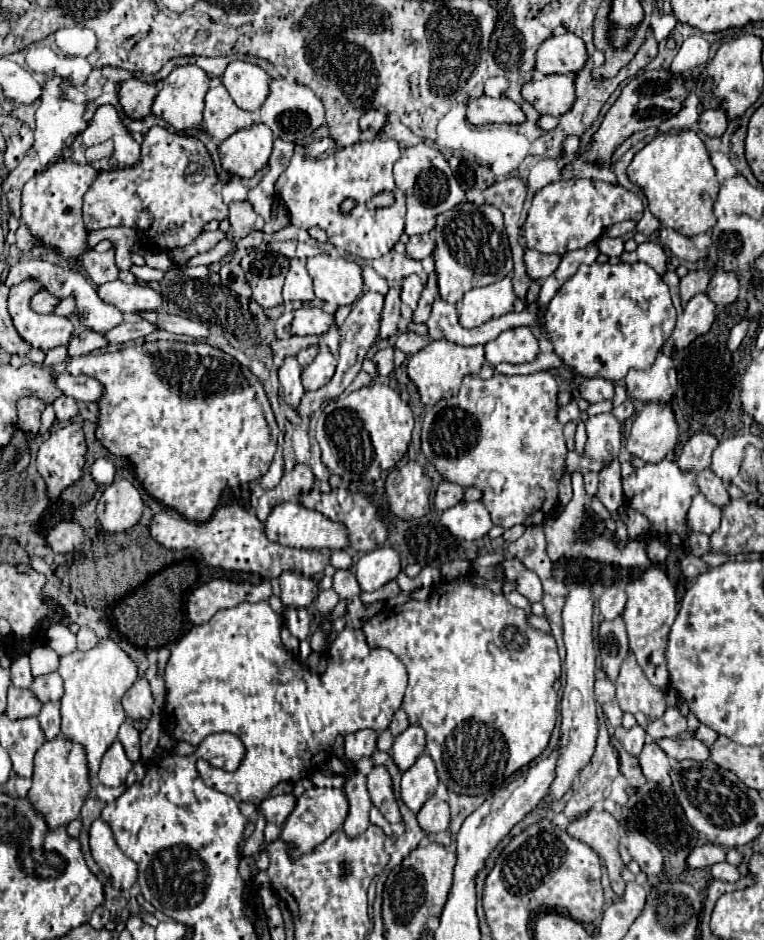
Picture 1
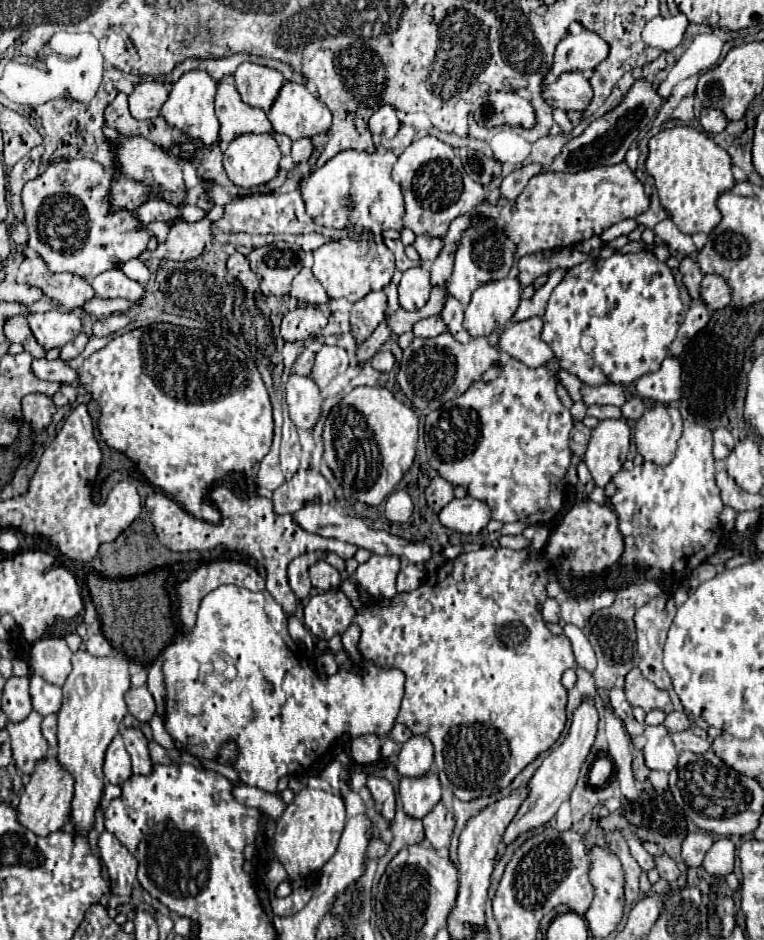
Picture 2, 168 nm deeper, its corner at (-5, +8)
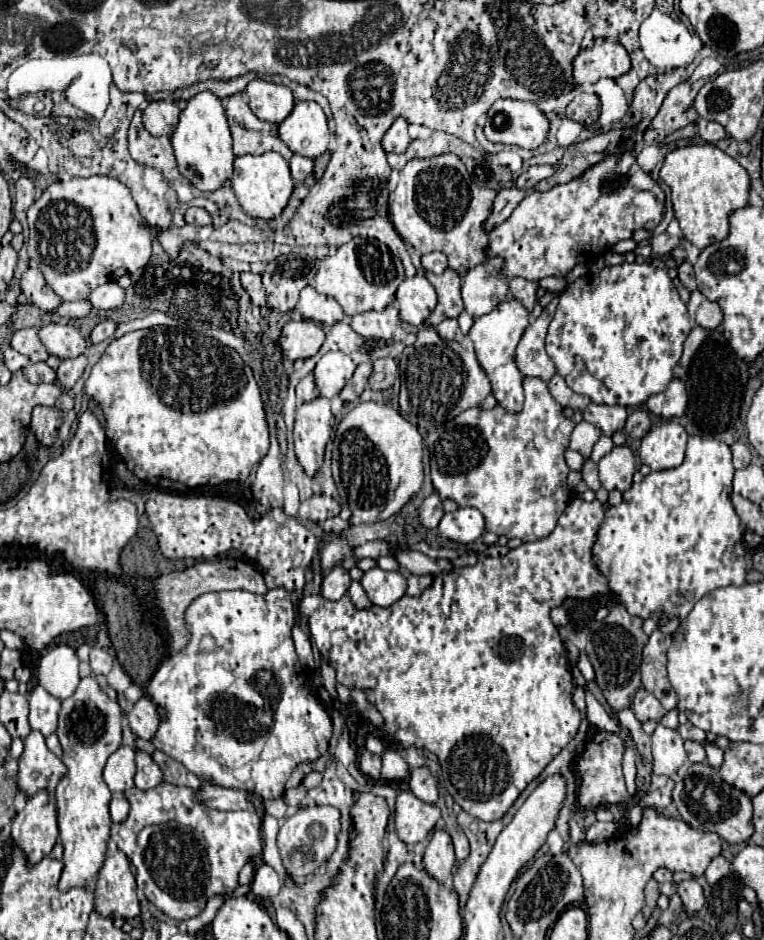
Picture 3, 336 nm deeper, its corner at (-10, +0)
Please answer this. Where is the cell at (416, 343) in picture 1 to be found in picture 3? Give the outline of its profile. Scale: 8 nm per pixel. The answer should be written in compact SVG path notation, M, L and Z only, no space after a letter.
M445 319L443 323L439 323L439 325L435 327L435 331L437 331L439 337L445 339L445 341L451 341L451 339L455 339L455 341L459 341L459 343L463 341L463 335L461 335L459 325L457 325L455 319Z

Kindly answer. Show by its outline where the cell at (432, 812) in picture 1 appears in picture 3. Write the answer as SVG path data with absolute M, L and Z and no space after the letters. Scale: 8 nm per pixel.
M437 827L433 831L431 841L425 849L423 863L429 875L433 875L441 883L445 883L447 877L451 875L453 865L455 865L455 849L453 849L451 835L443 827Z

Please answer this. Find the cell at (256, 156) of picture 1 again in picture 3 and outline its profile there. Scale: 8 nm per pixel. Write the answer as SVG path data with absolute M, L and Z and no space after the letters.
M267 151L263 155L239 155L233 163L233 177L231 177L233 191L243 207L243 211L257 219L271 219L283 211L291 193L293 193L293 179L287 167L287 161L275 153Z

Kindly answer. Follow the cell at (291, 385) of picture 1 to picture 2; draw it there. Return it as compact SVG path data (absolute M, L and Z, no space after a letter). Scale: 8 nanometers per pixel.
M290 375L286 383L286 403L292 423L300 431L312 431L322 409L322 397L316 383L310 377Z

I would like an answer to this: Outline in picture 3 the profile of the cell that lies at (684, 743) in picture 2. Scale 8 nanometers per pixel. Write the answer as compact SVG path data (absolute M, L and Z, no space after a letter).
M685 741L685 751L687 751L687 759L691 763L703 763L705 761L705 749L703 743L697 741Z

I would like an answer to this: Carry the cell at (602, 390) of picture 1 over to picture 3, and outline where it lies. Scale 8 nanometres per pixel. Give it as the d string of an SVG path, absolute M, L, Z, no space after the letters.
M589 403L583 411L583 419L601 427L603 435L613 435L615 431L623 429L625 419L627 419L627 409L623 405Z

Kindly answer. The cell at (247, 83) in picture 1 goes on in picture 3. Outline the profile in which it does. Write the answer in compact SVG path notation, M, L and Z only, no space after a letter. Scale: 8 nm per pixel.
M253 79L247 89L249 107L261 119L269 123L281 123L293 109L295 99L289 87L263 79Z

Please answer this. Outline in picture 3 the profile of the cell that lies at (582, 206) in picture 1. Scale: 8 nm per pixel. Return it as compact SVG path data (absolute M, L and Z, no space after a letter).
M623 153L619 157L607 157L601 163L587 169L581 177L565 183L555 185L549 191L531 191L527 197L517 205L517 209L511 213L511 217L495 227L489 233L489 255L501 255L505 259L503 275L507 279L513 277L525 277L539 281L543 277L555 275L563 277L567 275L577 263L591 263L593 259L601 257L603 251L611 249L621 239L631 239L635 229L655 229L663 217L665 207L665 193L663 189L649 177L649 173L641 171L641 167L635 161L633 153Z

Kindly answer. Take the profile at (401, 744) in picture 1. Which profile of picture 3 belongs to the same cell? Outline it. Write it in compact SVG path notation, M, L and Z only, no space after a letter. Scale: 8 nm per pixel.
M427 765L411 769L409 787L421 801L425 801L425 803L435 803L437 801L437 779L431 775Z

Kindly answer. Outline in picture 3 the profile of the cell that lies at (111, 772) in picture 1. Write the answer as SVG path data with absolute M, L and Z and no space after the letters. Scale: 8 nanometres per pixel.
M119 747L105 765L103 779L113 793L123 793L133 787L135 777L135 751L131 747Z

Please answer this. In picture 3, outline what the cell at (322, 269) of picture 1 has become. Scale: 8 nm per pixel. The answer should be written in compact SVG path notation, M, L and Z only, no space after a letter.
M355 237L321 261L321 267L317 269L317 275L311 285L319 293L333 297L343 307L343 311L353 317L371 309L381 311L391 305L395 301L395 291L403 279L405 273L401 259L385 243L377 239Z

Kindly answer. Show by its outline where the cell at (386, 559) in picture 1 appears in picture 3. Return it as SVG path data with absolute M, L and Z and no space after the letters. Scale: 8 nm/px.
M373 567L363 575L361 585L373 605L389 607L405 595L407 579L401 571L383 571L379 567Z

